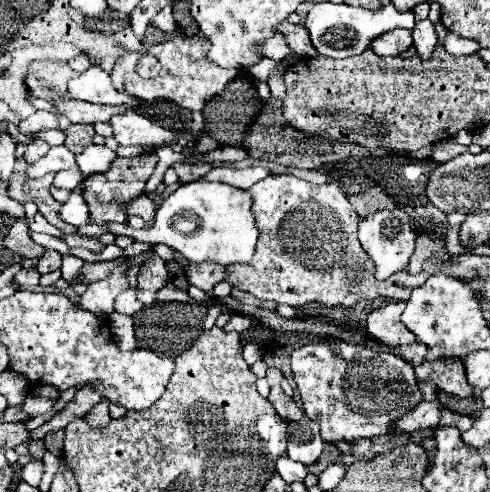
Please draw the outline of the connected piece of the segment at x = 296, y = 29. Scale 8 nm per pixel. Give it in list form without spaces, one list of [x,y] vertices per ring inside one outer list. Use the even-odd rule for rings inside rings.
[[[288,21],[280,23],[280,27],[276,27],[276,33],[282,33],[286,37],[286,43],[292,51],[296,51],[300,57],[314,57],[316,49],[310,43],[308,31],[302,25],[292,25]]]

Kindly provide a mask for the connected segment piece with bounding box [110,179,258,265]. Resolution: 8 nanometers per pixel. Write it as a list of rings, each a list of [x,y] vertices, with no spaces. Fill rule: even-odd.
[[[204,179],[180,185],[156,211],[152,229],[134,229],[122,223],[114,223],[110,227],[115,235],[129,236],[138,242],[150,245],[164,243],[194,263],[246,263],[252,259],[258,239],[256,221],[252,215],[252,195],[244,189],[236,189],[226,183],[210,183]]]

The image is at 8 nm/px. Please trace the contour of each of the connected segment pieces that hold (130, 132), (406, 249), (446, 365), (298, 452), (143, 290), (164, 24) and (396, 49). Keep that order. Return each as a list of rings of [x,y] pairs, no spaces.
[[[132,109],[124,111],[124,115],[116,115],[116,119],[110,119],[110,127],[112,127],[114,139],[120,146],[160,147],[160,145],[170,145],[178,141],[178,135],[138,115]]]
[[[394,209],[394,211],[378,211],[378,213],[372,213],[364,219],[360,219],[358,239],[364,247],[364,251],[372,257],[372,261],[376,265],[376,277],[388,279],[392,273],[406,269],[408,259],[414,251],[416,233],[410,227],[410,217],[402,209]]]
[[[436,359],[436,361],[426,361],[424,365],[414,369],[416,373],[416,381],[418,383],[432,383],[436,389],[450,393],[454,397],[470,397],[472,395],[472,387],[468,387],[466,381],[466,371],[464,371],[464,363],[460,359]]]
[[[304,415],[300,421],[288,423],[288,457],[312,465],[322,451],[324,441],[320,437],[320,427],[312,419]]]
[[[154,257],[150,263],[142,265],[142,269],[138,271],[138,301],[142,301],[144,305],[152,305],[156,301],[156,291],[160,291],[168,281],[170,275],[166,271],[166,265],[160,257]]]
[[[172,5],[164,7],[164,9],[162,9],[158,15],[154,15],[154,17],[150,19],[150,23],[152,23],[156,29],[160,29],[160,31],[166,31],[166,33],[174,33],[174,31],[178,29],[178,25],[176,25],[176,21],[174,21]]]
[[[396,29],[396,31],[388,31],[388,33],[378,35],[376,39],[372,39],[370,49],[376,55],[388,57],[388,55],[404,53],[410,45],[412,45],[412,33],[408,29]]]

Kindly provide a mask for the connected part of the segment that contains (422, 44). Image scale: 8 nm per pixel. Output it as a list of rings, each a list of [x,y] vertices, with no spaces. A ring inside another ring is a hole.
[[[424,19],[424,21],[418,21],[416,27],[412,29],[414,33],[414,45],[418,49],[418,55],[422,59],[428,59],[436,47],[436,31],[434,31],[434,25],[430,23],[430,19]]]

